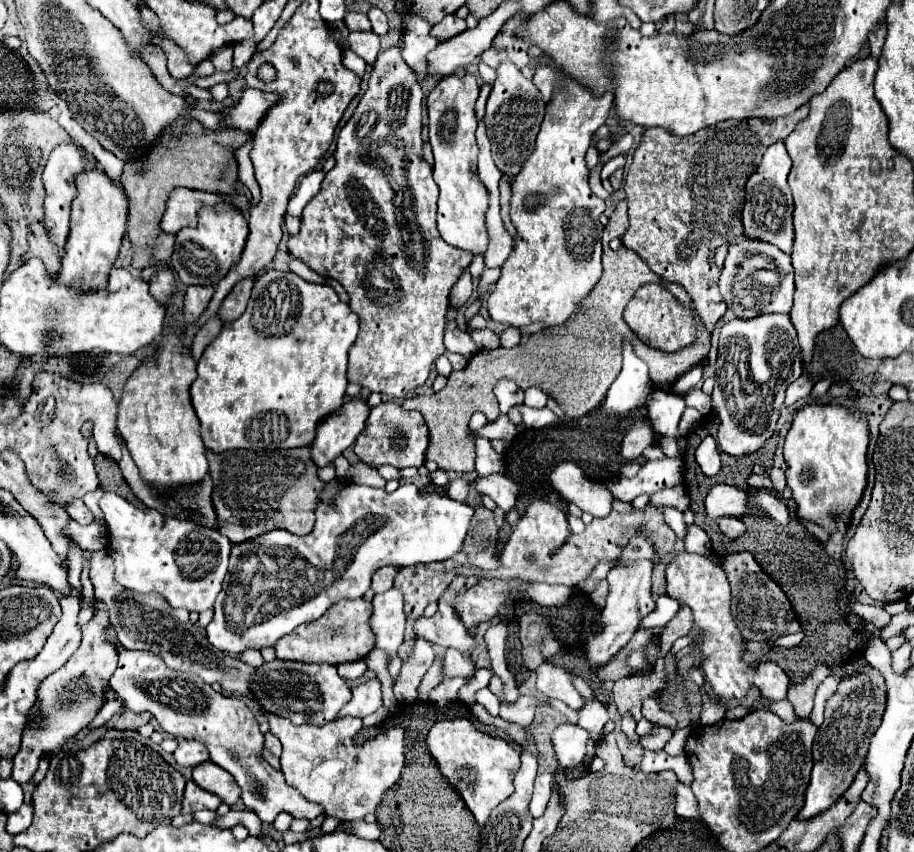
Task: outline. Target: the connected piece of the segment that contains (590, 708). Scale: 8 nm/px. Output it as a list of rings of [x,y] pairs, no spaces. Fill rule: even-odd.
[[[583,697],[583,707],[579,711],[579,727],[587,729],[595,743],[603,737],[603,727],[607,721],[607,709],[599,701]]]

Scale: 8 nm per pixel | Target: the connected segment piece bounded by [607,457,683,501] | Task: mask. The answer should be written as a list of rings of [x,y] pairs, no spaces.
[[[663,457],[657,461],[645,461],[633,479],[625,481],[619,479],[607,483],[607,487],[615,495],[615,499],[633,501],[641,493],[653,495],[665,487],[675,487],[681,483],[683,483],[683,461]]]

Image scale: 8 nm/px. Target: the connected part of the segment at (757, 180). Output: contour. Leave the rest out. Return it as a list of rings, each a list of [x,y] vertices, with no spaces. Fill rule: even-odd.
[[[783,141],[773,143],[765,151],[763,161],[757,167],[757,171],[749,177],[749,181],[745,185],[747,201],[745,201],[745,209],[743,209],[743,227],[745,227],[743,237],[769,241],[785,253],[791,253],[791,245],[793,245],[793,223],[791,223],[793,199],[791,199],[791,191],[787,185],[789,169],[791,169],[791,157],[785,149],[785,143]]]

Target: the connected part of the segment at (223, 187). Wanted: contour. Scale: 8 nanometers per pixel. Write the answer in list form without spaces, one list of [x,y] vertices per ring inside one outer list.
[[[179,117],[161,135],[161,139],[151,147],[147,157],[135,163],[127,163],[121,175],[121,185],[129,201],[129,221],[127,235],[135,245],[133,267],[145,269],[157,261],[169,261],[173,253],[175,235],[159,231],[159,219],[165,211],[167,199],[173,189],[187,187],[211,193],[233,195],[239,185],[239,165],[235,153],[249,139],[249,131],[239,129],[205,129],[199,121]]]

